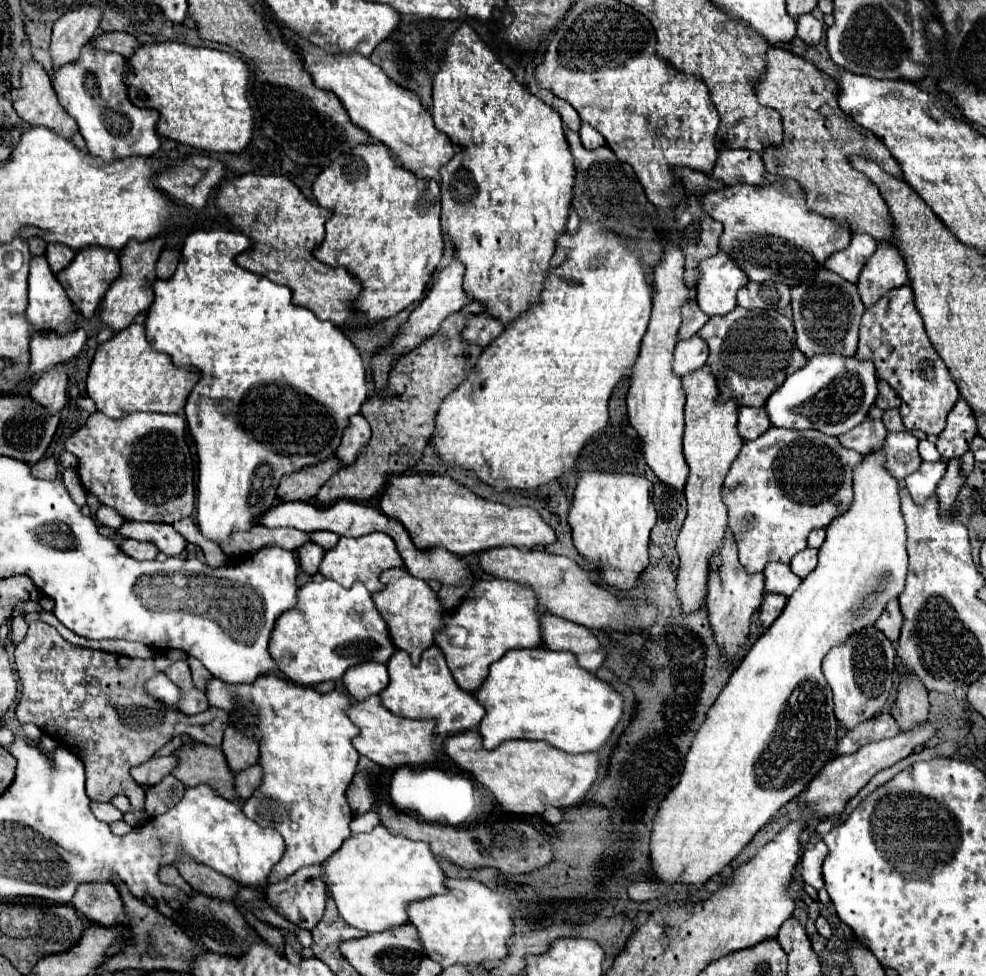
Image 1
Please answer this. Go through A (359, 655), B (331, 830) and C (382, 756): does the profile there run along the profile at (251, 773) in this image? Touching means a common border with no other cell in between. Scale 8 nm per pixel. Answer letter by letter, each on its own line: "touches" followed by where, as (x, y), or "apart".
A: apart
B: touches (260, 782)
C: apart

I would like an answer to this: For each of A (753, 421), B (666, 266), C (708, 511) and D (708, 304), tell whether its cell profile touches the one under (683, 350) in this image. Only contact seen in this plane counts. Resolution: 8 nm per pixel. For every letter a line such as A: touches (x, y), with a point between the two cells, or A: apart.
A: apart
B: touches (672, 360)
C: touches (693, 371)
D: apart

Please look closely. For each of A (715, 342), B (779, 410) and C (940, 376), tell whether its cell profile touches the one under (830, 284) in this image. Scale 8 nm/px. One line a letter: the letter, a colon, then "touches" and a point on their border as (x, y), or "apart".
A: touches (795, 340)
B: touches (832, 353)
C: touches (857, 332)

